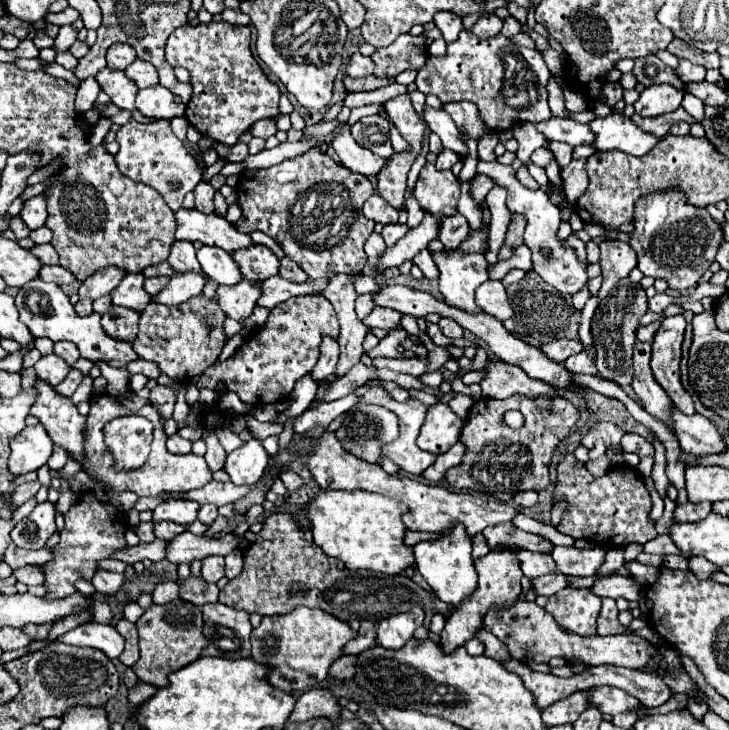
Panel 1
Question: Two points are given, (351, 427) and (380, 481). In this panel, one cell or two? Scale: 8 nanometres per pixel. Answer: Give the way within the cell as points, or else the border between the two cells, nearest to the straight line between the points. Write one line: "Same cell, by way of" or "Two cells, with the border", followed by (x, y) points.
Two cells, with the border (335, 432), (336, 439), (339, 440), (342, 447), (348, 453), (362, 461), (379, 464)

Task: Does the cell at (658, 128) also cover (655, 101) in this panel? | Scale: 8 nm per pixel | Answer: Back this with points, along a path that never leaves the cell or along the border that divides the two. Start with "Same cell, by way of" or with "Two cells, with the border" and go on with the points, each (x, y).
Two cells, with the border (636, 113), (642, 117), (657, 117), (658, 115), (676, 112), (676, 109), (682, 106)

